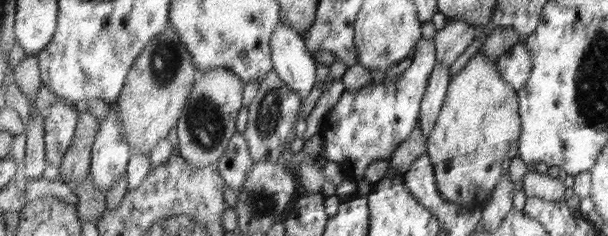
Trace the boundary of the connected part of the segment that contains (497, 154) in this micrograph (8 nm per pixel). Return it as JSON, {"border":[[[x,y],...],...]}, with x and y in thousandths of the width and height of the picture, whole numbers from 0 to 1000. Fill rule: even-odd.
{"border":[[[785,225],[745,326],[715,551],[702,597],[725,831],[760,877],[794,869],[824,750],[836,733],[840,674],[854,661],[859,500],[852,390],[827,339],[817,263]]]}

